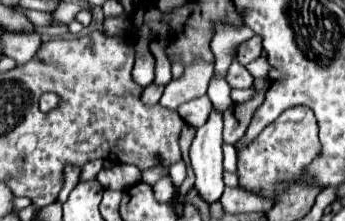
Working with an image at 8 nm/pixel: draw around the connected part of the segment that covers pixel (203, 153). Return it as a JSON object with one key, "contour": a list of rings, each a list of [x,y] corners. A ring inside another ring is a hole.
{"contour":[[[213,109],[207,123],[197,129],[191,145],[191,167],[195,171],[195,189],[205,203],[215,203],[223,193],[223,113]]]}

